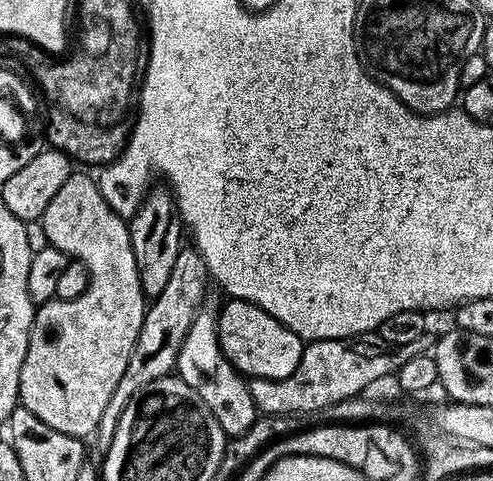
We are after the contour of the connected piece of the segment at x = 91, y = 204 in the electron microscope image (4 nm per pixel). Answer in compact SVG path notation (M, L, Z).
M71 173L68 181L60 185L56 197L48 201L48 209L44 209L40 222L44 225L44 233L48 233L50 246L84 264L90 274L90 284L80 297L53 298L35 310L28 353L24 353L24 365L20 369L18 397L21 406L36 413L44 425L52 425L52 429L60 429L60 433L82 439L93 436L97 431L108 400L112 398L112 393L116 393L116 384L120 382L120 377L124 377L124 369L128 369L128 357L132 357L136 337L140 337L140 325L146 316L148 300L142 294L140 277L136 273L136 257L132 253L127 220L112 210L108 201L104 201L93 174Z

